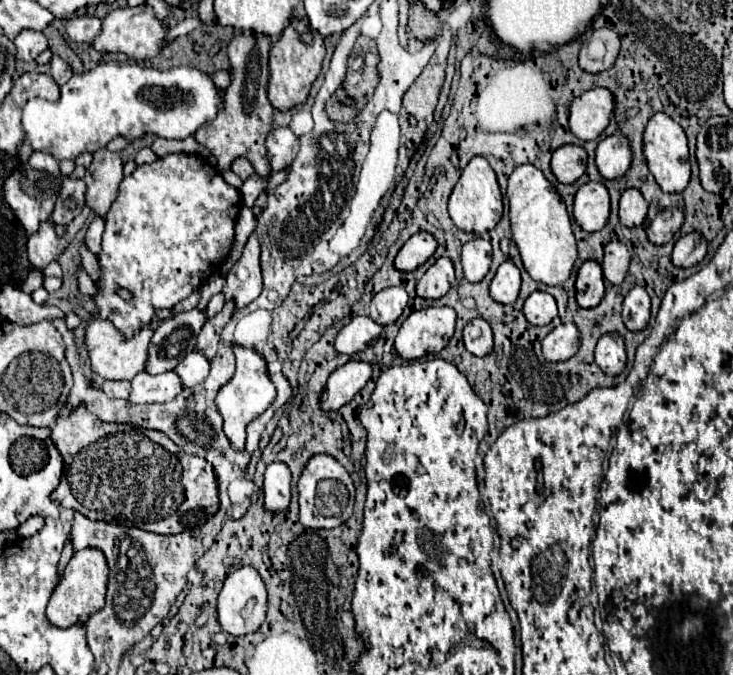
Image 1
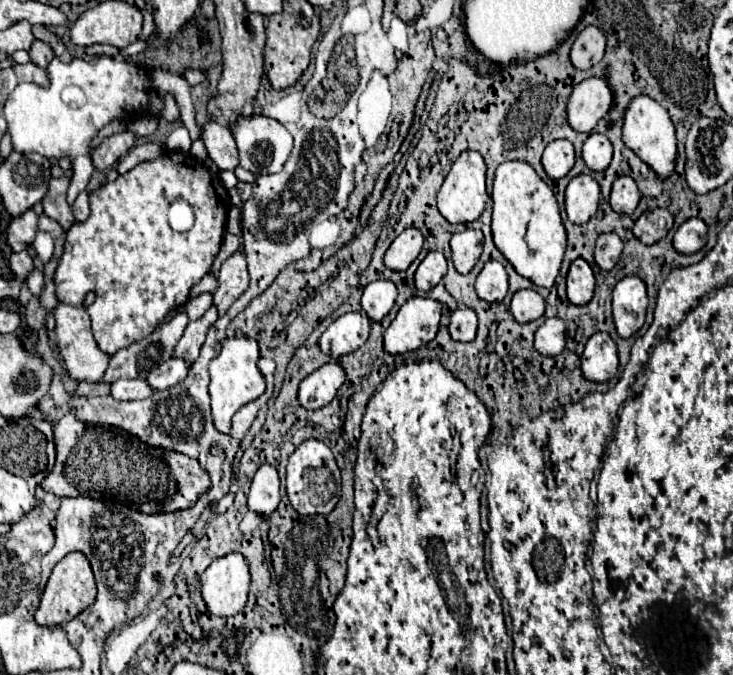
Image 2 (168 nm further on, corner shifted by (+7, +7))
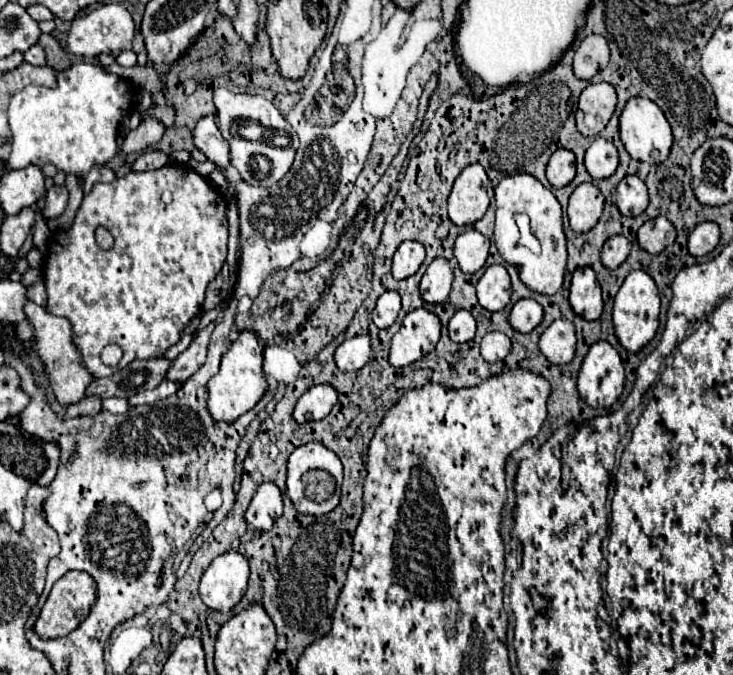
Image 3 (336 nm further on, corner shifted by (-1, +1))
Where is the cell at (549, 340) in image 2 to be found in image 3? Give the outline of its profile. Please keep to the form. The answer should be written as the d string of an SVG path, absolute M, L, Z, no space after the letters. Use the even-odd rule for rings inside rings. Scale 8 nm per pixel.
M560 318L554 320L540 336L538 342L542 354L552 362L552 364L568 364L574 358L576 352L576 334L574 334L574 324Z

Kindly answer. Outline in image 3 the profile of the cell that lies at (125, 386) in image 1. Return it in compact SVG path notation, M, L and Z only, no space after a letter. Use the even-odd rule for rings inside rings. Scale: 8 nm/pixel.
M86 396L78 404L68 406L68 410L66 410L64 416L66 418L74 418L74 416L96 416L100 412L100 406L102 406L102 400L100 398Z

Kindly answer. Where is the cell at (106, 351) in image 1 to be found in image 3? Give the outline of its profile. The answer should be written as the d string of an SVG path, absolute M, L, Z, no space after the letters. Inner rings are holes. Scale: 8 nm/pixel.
M34 302L24 304L24 314L26 314L28 322L32 324L34 350L38 354L38 358L44 362L44 370L46 370L46 376L48 376L48 382L50 382L56 402L62 406L80 402L84 398L86 386L94 380L94 376L80 364L80 354L72 344L72 324L66 318L48 314L42 306L38 306Z

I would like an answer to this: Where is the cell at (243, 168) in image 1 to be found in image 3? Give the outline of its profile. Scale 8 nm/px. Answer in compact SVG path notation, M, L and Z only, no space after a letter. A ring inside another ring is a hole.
M204 116L204 118L200 118L196 122L196 126L192 130L192 142L216 166L222 166L222 168L230 166L228 144L226 144L226 140L220 134L214 116Z

